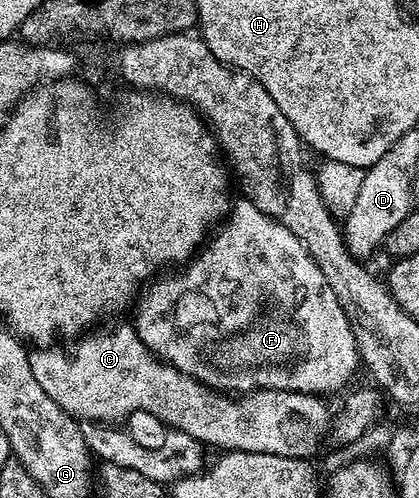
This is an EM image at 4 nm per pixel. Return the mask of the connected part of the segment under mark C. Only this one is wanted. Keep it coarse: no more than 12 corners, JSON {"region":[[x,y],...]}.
{"region":[[131,322],[29,350],[78,421],[141,411],[205,448],[313,458],[318,395],[213,391]]}

